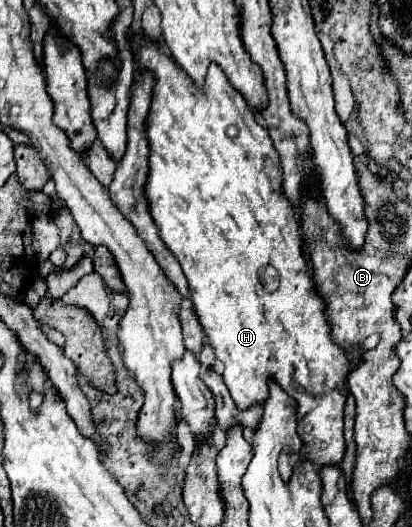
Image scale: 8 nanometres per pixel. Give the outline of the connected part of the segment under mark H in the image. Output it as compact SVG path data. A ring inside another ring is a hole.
M136 35L132 37L132 49L134 49L134 55L136 55L136 71L142 67L146 71L152 71L154 77L156 77L156 85L154 85L154 101L152 101L152 107L150 107L150 115L148 115L148 141L150 141L150 175L148 175L148 183L146 183L146 197L150 201L150 213L152 213L152 219L154 223L158 225L158 231L160 231L160 237L162 241L166 243L166 247L174 253L174 257L178 259L178 263L182 265L184 269L184 275L190 283L190 293L192 293L192 303L194 303L194 309L200 317L200 323L202 327L206 329L208 337L210 337L210 345L216 353L216 359L224 363L224 383L236 403L236 407L240 411L256 405L256 403L264 403L268 399L268 379L276 381L278 385L282 385L282 389L298 403L298 435L302 439L302 449L298 453L290 453L290 449L282 449L280 457L278 457L278 469L280 469L280 475L282 479L288 483L290 477L292 477L292 471L294 467L308 457L308 461L312 461L314 465L318 467L324 467L324 465L340 465L342 461L342 455L344 455L344 433L342 433L342 425L344 425L344 405L346 405L346 397L348 397L348 389L346 389L346 377L348 373L358 365L360 361L360 355L368 349L374 349L378 345L378 335L374 337L368 337L366 341L362 341L362 347L354 349L354 351L346 351L344 347L336 345L330 337L330 321L326 317L326 303L324 299L318 295L316 291L316 285L312 281L312 273L308 269L308 263L302 255L302 237L300 237L300 223L296 219L296 213L294 213L294 207L290 207L290 201L286 199L286 195L282 195L282 165L278 163L278 153L274 151L274 145L272 145L272 139L268 135L268 131L264 127L258 125L256 121L256 115L254 111L248 107L248 103L244 101L244 97L228 83L224 71L218 67L218 65L210 65L208 69L208 75L206 75L206 81L204 81L204 87L196 87L192 83L192 79L186 75L184 69L180 69L168 55L160 53L158 47L154 43L148 43L142 35ZM266 265L272 265L278 269L280 273L280 287L276 291L266 291L262 289L262 283L258 279L258 269L260 267L266 267Z

